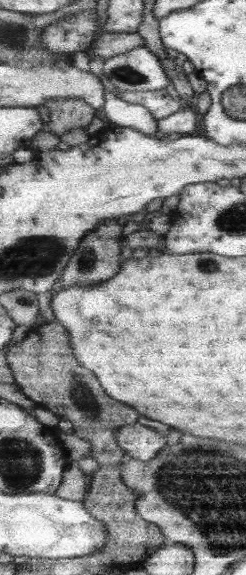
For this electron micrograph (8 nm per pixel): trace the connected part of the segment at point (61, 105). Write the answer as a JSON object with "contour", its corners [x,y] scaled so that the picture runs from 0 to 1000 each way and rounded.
{"contour":[[[325,170],[203,176],[187,184],[207,195],[195,224],[240,237],[268,235],[301,224],[354,223],[398,203],[394,190]]]}

